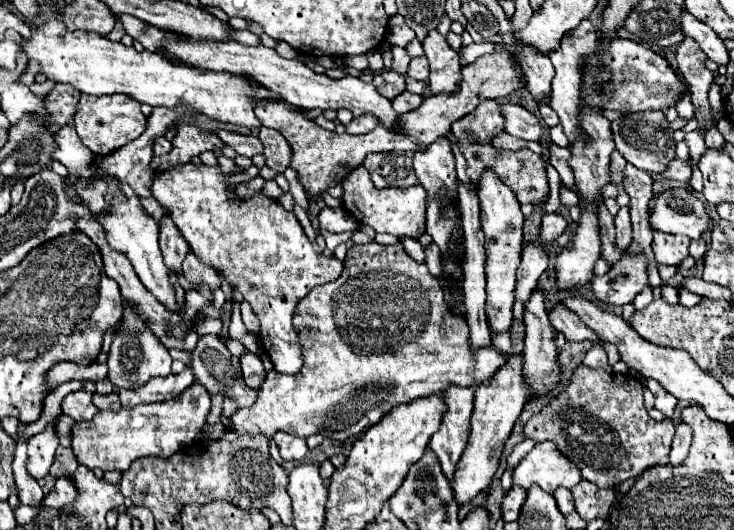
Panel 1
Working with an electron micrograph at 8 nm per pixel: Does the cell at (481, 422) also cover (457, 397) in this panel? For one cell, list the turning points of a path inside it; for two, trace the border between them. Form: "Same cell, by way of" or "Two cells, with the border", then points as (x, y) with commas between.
Two cells, with the border (450, 481), (453, 481), (457, 462), (461, 459), (467, 445), (470, 421), (474, 410), (475, 387)

